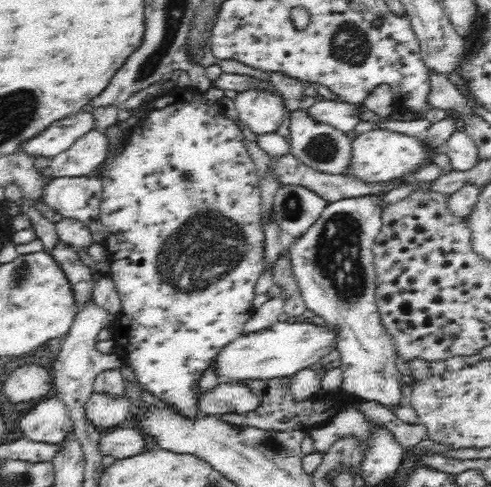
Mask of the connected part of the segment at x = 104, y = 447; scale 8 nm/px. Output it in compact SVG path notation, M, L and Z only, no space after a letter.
M127 426L100 430L98 450L102 456L114 456L116 459L126 458L146 450L139 432Z

